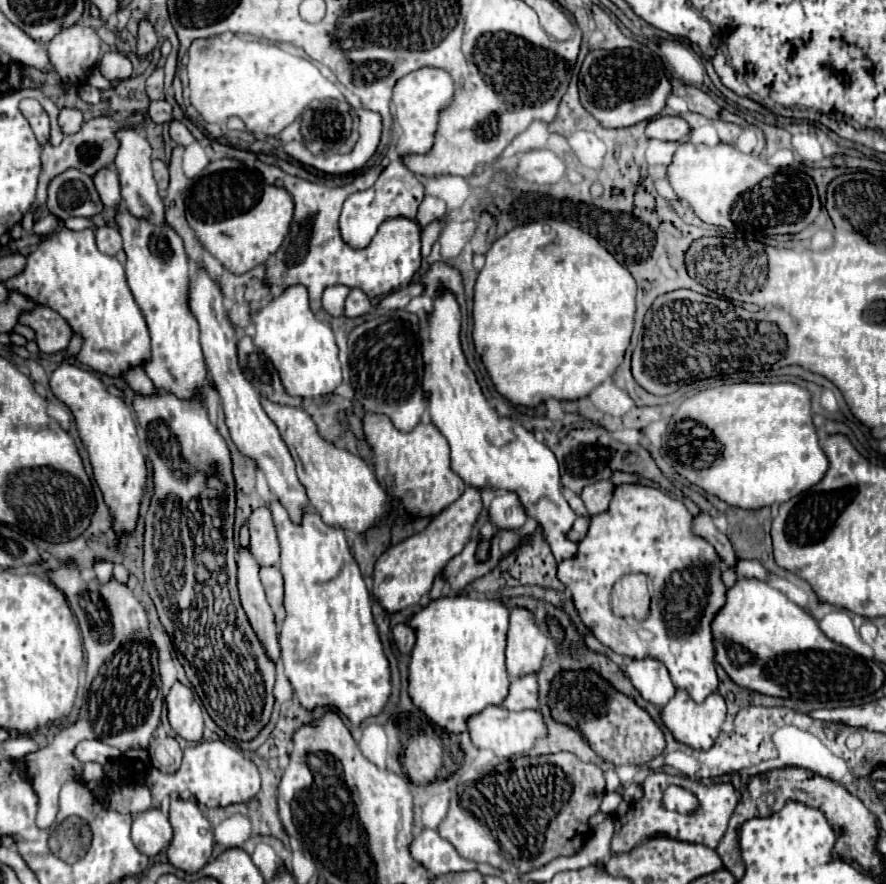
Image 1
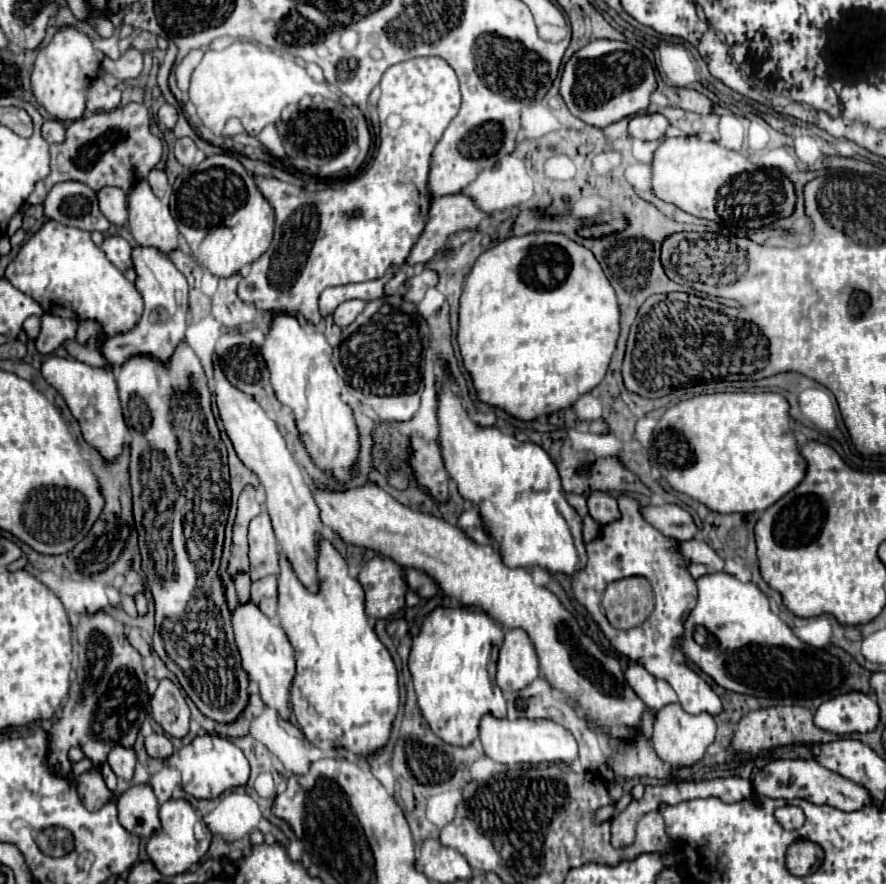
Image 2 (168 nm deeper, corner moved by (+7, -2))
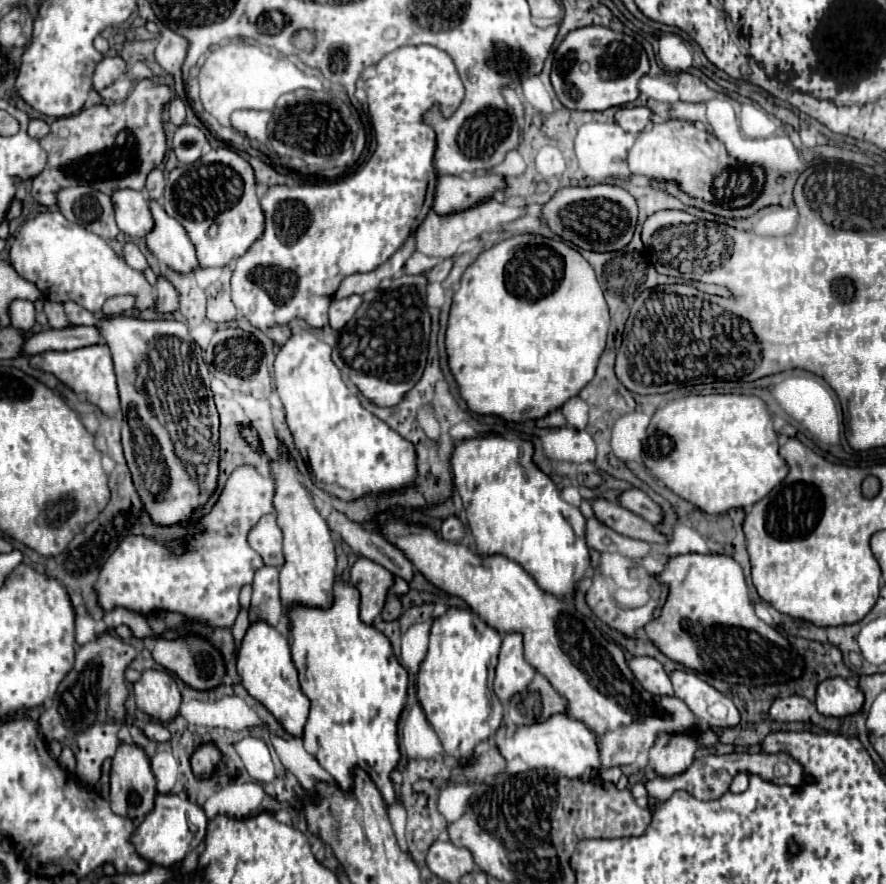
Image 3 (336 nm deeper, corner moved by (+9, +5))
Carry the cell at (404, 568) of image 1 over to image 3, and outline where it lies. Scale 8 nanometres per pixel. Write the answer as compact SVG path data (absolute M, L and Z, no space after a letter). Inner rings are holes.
M360 557L350 571L350 579L362 595L360 597L360 617L364 623L370 625L382 613L386 605L386 597L394 585L394 575L382 565L366 557Z

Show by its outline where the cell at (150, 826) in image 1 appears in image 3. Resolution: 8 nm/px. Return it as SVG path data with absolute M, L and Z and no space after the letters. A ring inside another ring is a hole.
M122 743L112 757L112 771L110 771L110 803L112 811L122 817L130 817L132 821L140 823L152 809L156 799L156 779L150 771L150 761L146 753L136 745Z

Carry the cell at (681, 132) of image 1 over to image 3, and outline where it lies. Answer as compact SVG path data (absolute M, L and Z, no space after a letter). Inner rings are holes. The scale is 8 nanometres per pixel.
M620 107L616 111L616 123L628 133L644 131L652 121L652 111L648 107Z

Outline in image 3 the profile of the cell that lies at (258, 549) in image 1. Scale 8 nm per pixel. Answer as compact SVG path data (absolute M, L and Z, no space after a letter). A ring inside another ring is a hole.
M274 513L264 515L250 529L248 543L262 557L264 565L280 567L284 563L284 555L282 555L282 531L276 525L276 515Z

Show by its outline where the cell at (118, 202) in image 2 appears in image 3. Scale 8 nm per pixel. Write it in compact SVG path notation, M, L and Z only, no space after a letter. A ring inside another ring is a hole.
M120 189L112 193L114 213L118 229L130 237L144 237L152 229L152 217L148 211L148 201L142 191Z

